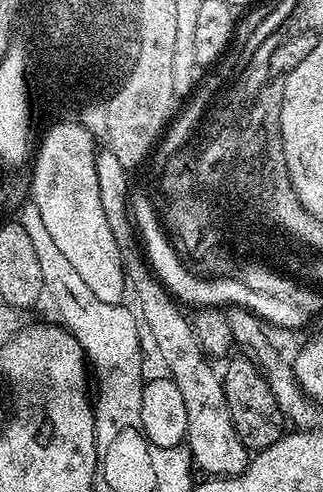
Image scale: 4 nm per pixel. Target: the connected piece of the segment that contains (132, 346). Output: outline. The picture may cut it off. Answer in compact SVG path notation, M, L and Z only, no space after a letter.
M26 203L16 221L32 239L33 250L36 251L43 275L43 287L62 316L61 324L80 343L92 370L93 380L94 377L98 380L94 425L134 425L134 401L138 401L144 384L142 341L138 338L140 321L135 310L130 307L125 309L125 304L122 303L100 303L100 299L92 295L92 291L84 284L84 279L76 275L72 263L68 263L68 259L60 255L60 247L52 243L48 227L44 227L44 219L40 219L40 211L34 204Z

